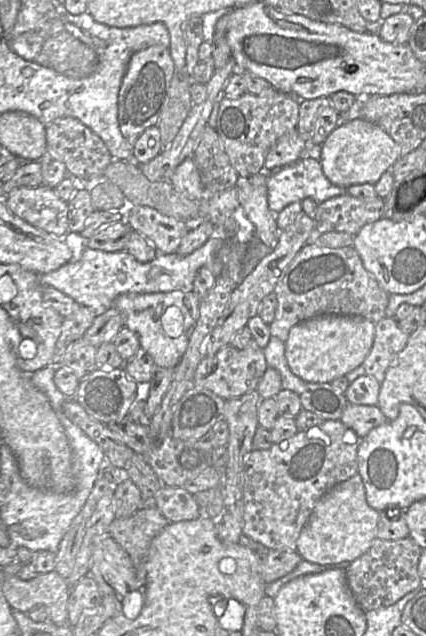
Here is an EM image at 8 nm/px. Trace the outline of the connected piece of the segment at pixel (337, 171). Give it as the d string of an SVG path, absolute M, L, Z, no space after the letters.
M355 119L338 125L321 144L320 162L328 180L344 189L355 184L375 185L383 173L390 171L400 156L400 147L379 125Z

